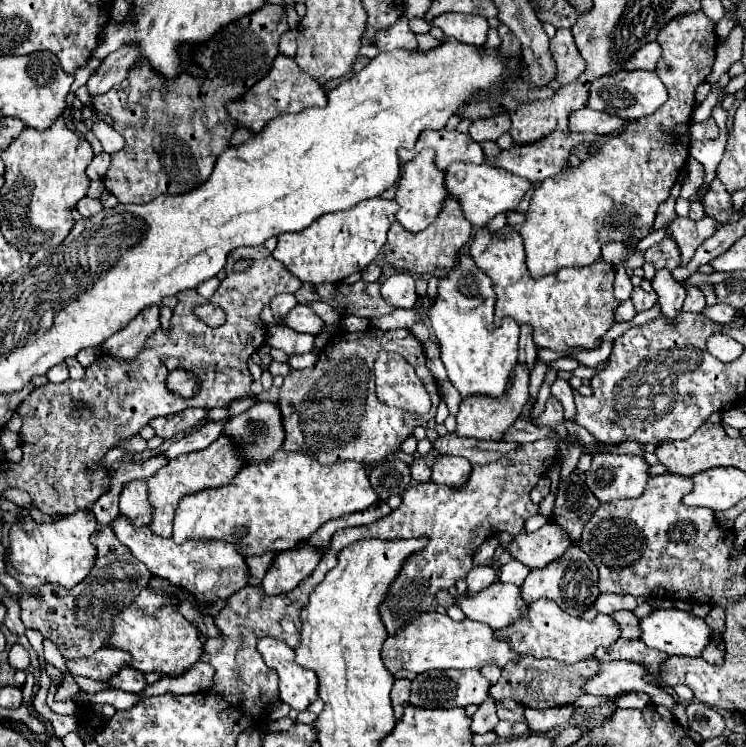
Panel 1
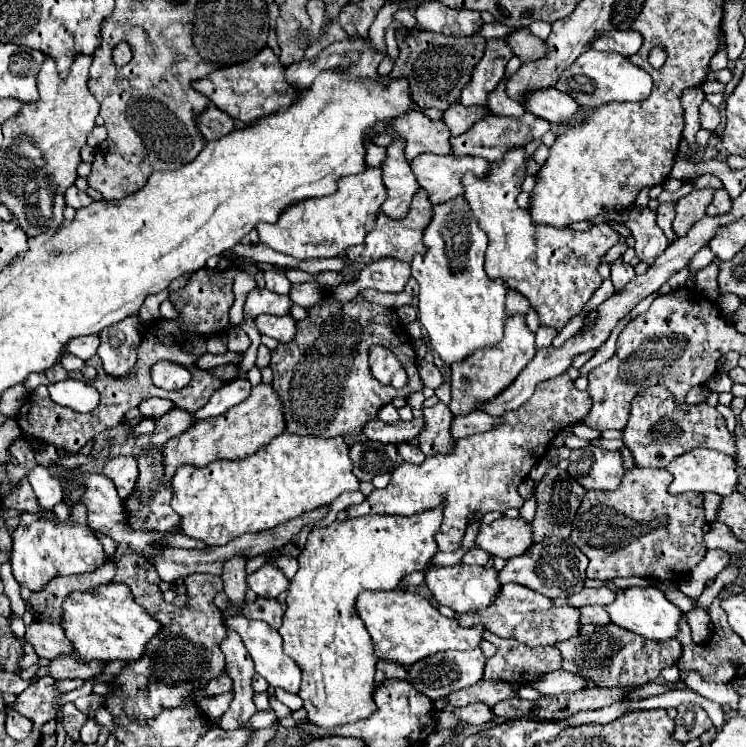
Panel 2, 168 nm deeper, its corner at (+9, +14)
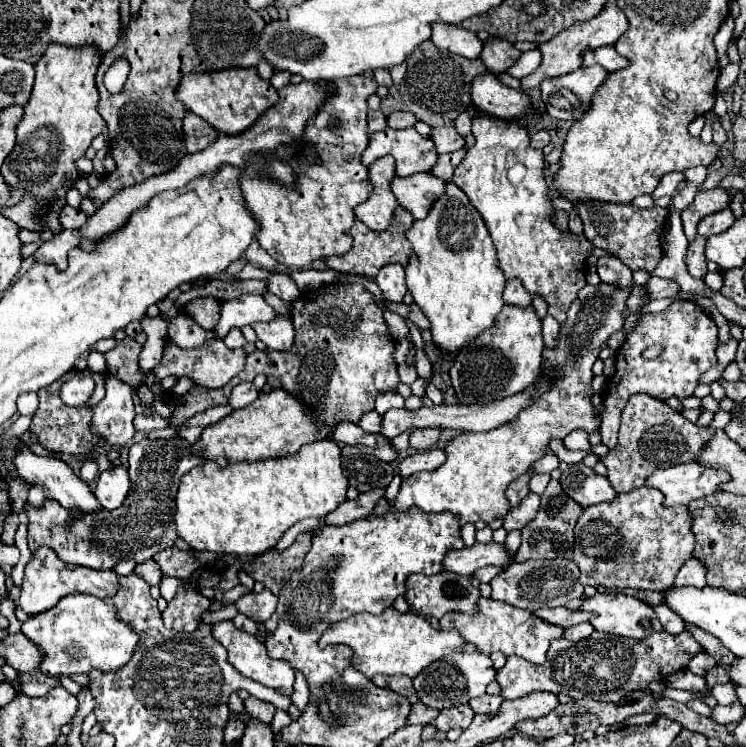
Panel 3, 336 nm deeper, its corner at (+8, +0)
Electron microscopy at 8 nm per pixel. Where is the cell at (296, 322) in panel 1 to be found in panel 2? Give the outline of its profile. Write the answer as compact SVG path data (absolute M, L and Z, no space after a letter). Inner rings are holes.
M266 288L262 290L252 290L246 298L246 304L244 304L244 316L248 318L256 318L258 314L274 314L274 316L284 316L284 314L290 314L290 308L292 308L292 300L288 294L276 294L276 292L270 292Z

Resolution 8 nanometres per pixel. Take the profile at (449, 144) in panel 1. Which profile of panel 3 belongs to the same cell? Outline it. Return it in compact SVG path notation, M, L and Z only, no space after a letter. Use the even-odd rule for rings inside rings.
M385 128L369 136L369 146L363 152L363 164L369 166L381 156L391 154L395 158L395 174L411 176L417 172L429 172L437 162L435 146L429 138L421 136L415 128Z

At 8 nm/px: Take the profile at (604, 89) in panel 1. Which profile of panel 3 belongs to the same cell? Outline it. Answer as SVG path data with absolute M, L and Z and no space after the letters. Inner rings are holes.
M589 66L541 82L539 90L547 114L557 120L579 120L591 106L593 92L605 82L605 78L607 70L603 70L603 66Z

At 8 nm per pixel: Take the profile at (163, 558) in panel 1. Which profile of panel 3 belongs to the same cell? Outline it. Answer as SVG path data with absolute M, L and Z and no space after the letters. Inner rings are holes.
M21 446L17 450L17 454L11 458L11 462L15 464L17 474L27 484L39 484L45 490L45 498L57 500L67 510L71 510L71 512L97 512L97 510L101 510L101 506L95 500L95 494L89 490L89 486L63 460L49 458L49 456L37 456L27 446Z

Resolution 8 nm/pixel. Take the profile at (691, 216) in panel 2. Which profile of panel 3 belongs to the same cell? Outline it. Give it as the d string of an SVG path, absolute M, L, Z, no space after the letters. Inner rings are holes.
M713 188L713 190L699 192L695 196L695 200L691 202L691 206L687 206L687 210L681 212L685 236L689 240L693 240L695 234L697 234L699 220L713 214L713 212L719 212L727 206L729 206L729 192L725 188Z

